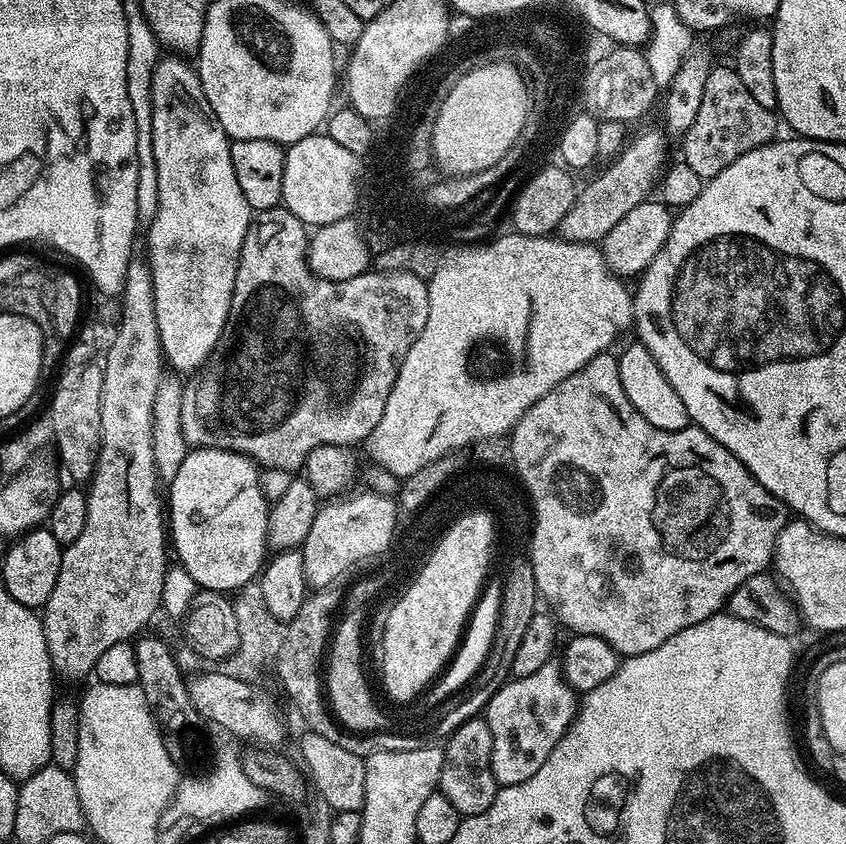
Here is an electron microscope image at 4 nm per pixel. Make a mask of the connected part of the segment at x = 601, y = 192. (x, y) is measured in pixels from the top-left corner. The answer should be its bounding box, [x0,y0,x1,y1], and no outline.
[558,132,668,244]

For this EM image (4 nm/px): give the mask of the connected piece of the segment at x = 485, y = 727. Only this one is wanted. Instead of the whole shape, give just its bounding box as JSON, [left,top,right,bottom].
[438,718,498,817]

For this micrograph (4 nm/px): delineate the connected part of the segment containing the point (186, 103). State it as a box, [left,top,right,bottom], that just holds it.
[146,55,254,373]

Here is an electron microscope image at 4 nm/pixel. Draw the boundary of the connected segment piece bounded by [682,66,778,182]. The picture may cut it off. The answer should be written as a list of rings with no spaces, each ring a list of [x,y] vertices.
[[[713,67],[710,78],[706,78],[706,90],[702,90],[702,106],[698,106],[698,118],[694,118],[694,122],[683,133],[683,163],[688,164],[690,170],[694,170],[694,174],[698,174],[707,182],[722,170],[726,170],[726,166],[730,166],[730,162],[742,158],[742,154],[746,154],[755,148],[761,148],[763,144],[773,143],[778,136],[778,133],[776,133],[776,120],[778,124],[777,113],[771,108],[761,106],[750,95],[750,90],[746,90],[742,78],[738,78],[735,67]]]

